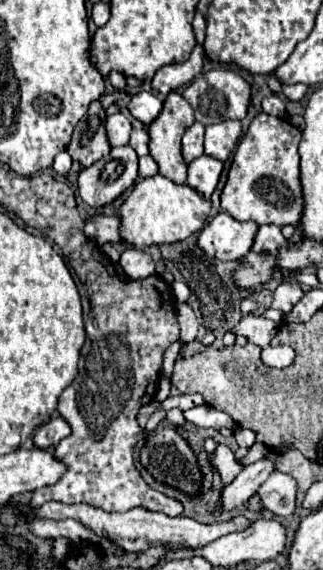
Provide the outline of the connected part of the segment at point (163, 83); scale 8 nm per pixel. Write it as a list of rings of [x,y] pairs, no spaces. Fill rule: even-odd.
[[[196,46],[190,60],[186,60],[182,64],[162,66],[156,72],[156,76],[152,78],[152,92],[168,96],[172,90],[186,86],[202,72],[202,62],[204,62],[204,48]]]

